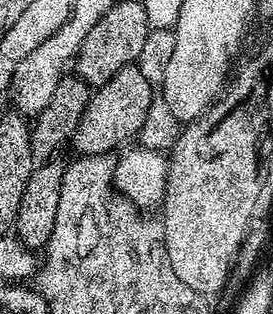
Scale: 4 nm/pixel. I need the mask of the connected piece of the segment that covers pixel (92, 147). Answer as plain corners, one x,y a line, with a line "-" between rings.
136,64
123,67
123,71
119,71
106,85
100,86
100,88
90,96
87,107
83,111
83,119
79,119
79,127
73,132
71,149
74,149
74,154
83,157
109,155
114,152
112,149
119,148
124,141
129,141
132,137
134,140
141,132
143,123
147,119
147,111
151,107
154,99
154,88
143,75
141,69
138,69

